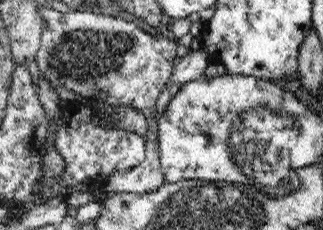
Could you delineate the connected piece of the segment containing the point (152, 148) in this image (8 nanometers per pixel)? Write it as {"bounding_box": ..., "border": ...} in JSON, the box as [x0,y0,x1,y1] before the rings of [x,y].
{"bounding_box":[104,121,164,194],"border":[[[153,121],[149,125],[146,138],[145,160],[131,170],[112,172],[105,182],[104,190],[114,193],[145,194],[163,186],[164,175],[159,160],[156,128],[155,121]]]}

